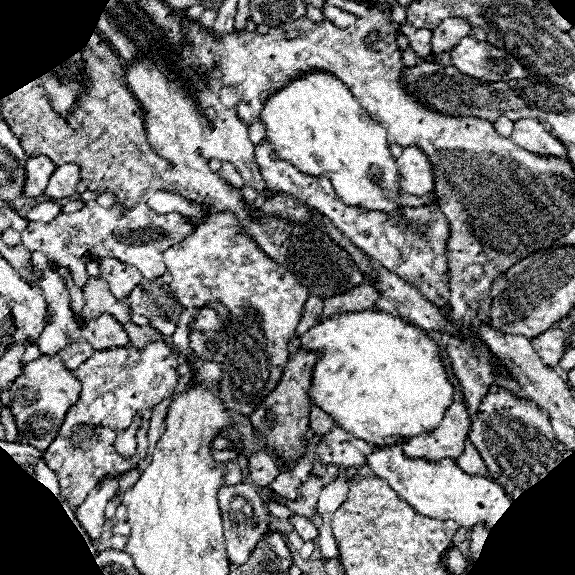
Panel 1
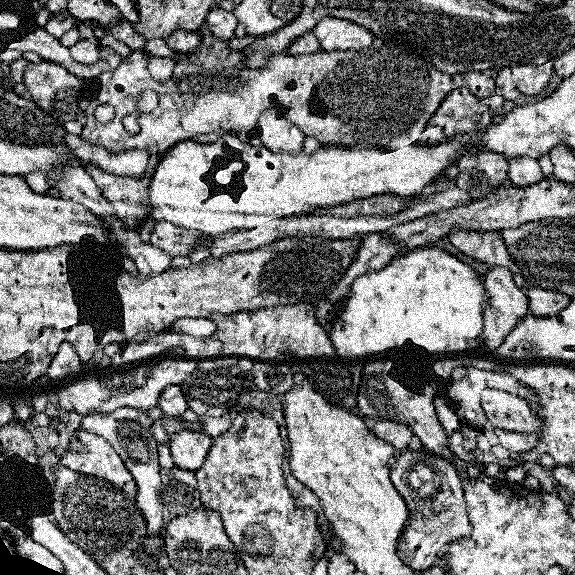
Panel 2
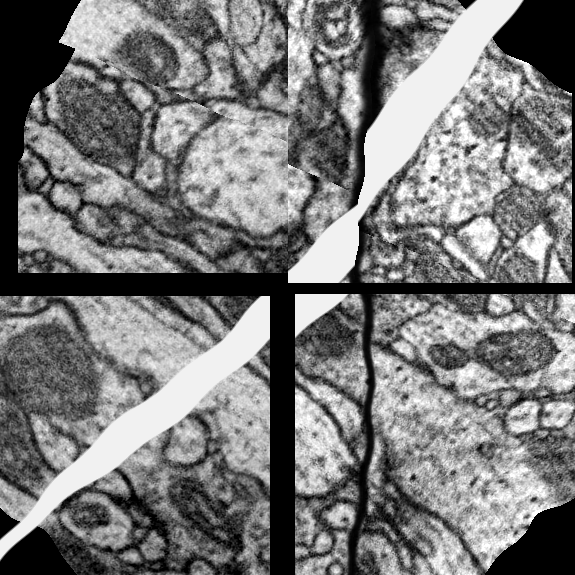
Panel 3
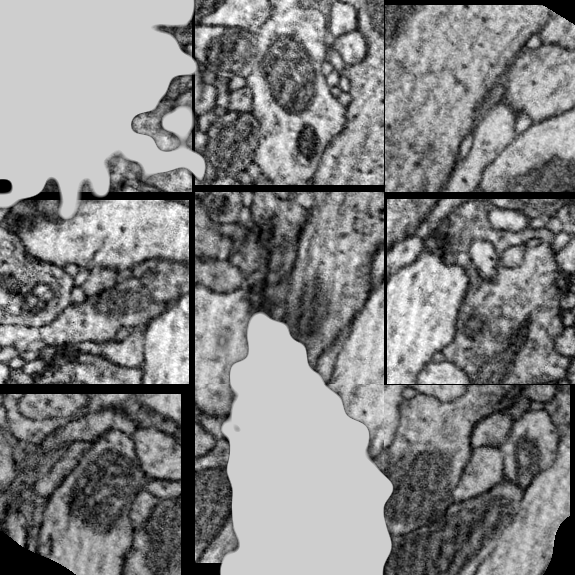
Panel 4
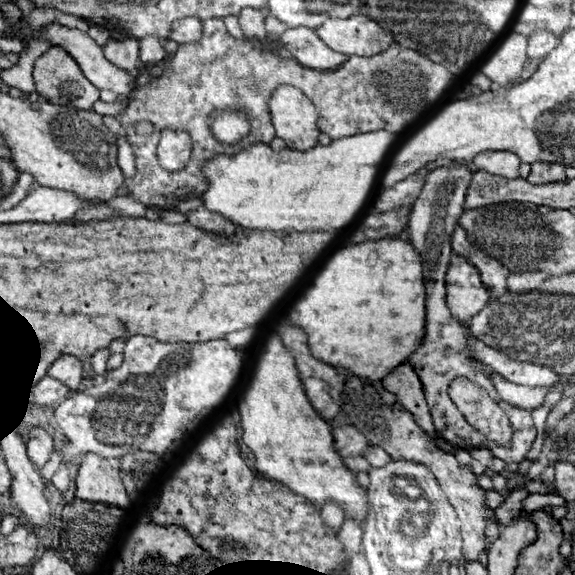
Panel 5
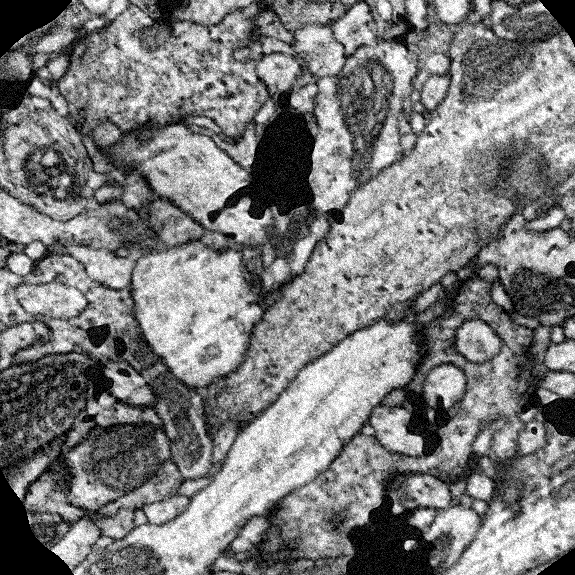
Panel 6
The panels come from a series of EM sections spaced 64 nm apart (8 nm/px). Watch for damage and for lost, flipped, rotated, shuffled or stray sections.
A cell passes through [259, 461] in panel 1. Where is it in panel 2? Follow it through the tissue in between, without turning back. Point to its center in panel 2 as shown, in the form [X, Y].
[392, 433]

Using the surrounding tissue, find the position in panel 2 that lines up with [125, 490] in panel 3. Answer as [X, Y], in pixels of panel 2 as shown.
[283, 48]

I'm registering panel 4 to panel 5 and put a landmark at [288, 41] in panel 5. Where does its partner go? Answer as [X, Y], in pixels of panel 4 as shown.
[507, 413]

